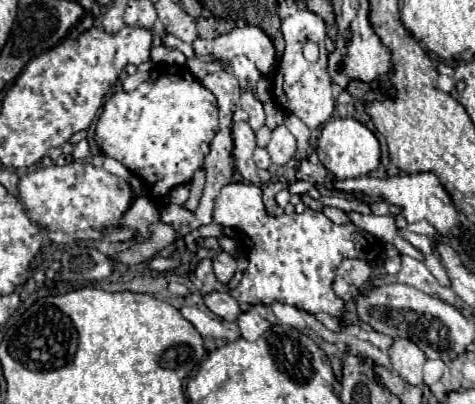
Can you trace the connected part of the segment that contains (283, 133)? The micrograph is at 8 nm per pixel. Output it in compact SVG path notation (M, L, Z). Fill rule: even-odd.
M285 124L277 126L273 130L273 134L271 134L271 142L267 144L267 152L269 152L271 160L273 160L273 164L275 166L287 164L295 156L295 150L297 150L297 146L295 146L293 134L287 130Z

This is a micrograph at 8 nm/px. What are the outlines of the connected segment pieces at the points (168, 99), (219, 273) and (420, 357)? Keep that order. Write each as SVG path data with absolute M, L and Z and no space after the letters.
M155 64L149 74L149 80L143 82L137 90L133 92L117 90L107 98L103 112L97 120L95 138L105 156L119 160L133 174L141 176L151 186L155 200L161 202L171 188L191 182L195 170L203 166L203 158L209 152L209 142L213 140L217 130L219 122L215 96L207 88L203 88L201 82L185 66Z
M219 252L219 254L213 258L215 276L217 276L217 280L223 282L223 284L227 284L227 282L233 278L235 268L237 268L235 258L233 258L231 254L227 254L227 252Z
M395 338L391 348L389 348L389 356L391 356L393 370L407 384L413 384L413 386L421 386L423 384L423 364L425 364L427 358L417 348L417 344L413 344L407 338Z

